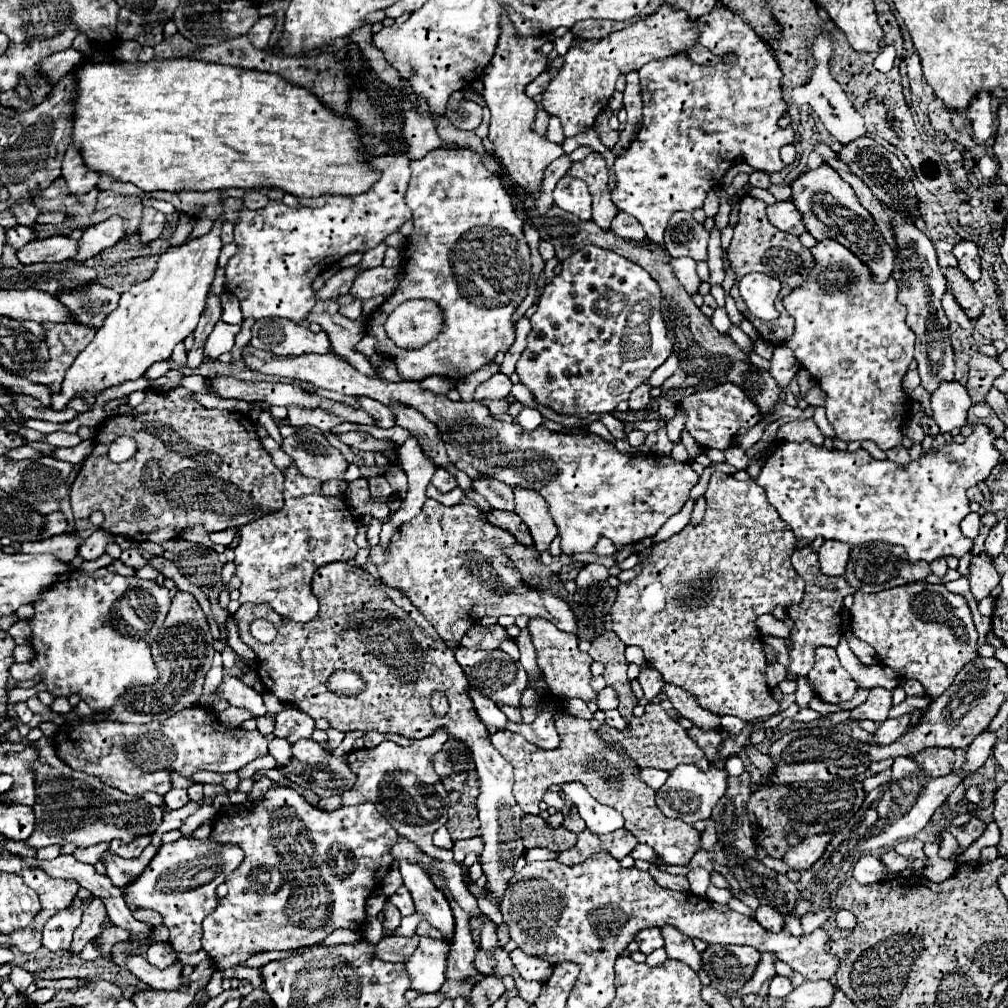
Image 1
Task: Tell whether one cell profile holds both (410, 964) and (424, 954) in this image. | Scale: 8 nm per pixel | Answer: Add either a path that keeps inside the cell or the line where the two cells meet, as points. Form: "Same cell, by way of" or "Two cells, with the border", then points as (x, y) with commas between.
Same cell, by way of (419, 963)

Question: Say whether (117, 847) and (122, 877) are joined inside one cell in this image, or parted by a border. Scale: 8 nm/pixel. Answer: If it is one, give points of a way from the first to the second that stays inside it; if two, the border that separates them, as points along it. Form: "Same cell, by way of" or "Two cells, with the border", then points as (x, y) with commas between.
Two cells, with the border (109, 850), (111, 853), (114, 853), (114, 856), (122, 857), (123, 859), (136, 859), (141, 856), (145, 847), (151, 844)

